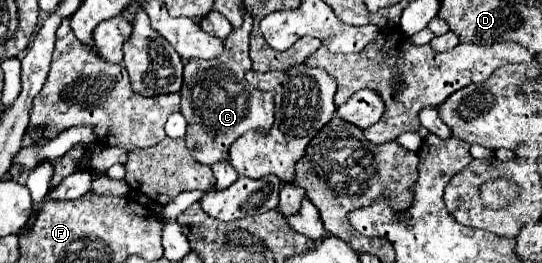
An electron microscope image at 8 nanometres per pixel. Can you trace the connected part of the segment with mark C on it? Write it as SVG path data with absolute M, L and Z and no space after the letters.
M244 16L244 26L232 30L224 40L224 52L214 62L188 60L184 66L182 84L182 116L188 122L186 148L200 164L212 166L212 162L228 160L228 150L236 138L248 130L268 130L274 122L274 100L270 92L252 90L244 74L252 68L248 36L252 30L252 18Z

